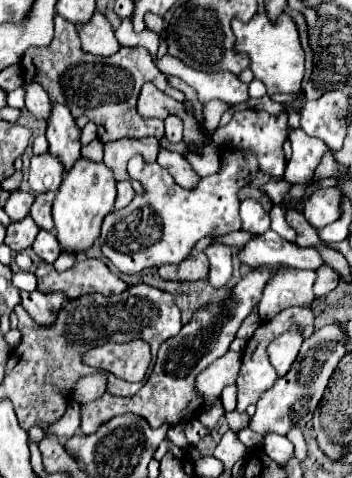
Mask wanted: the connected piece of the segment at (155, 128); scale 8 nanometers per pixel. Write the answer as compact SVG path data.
M60 16L54 18L54 38L48 46L30 46L22 58L22 68L26 74L32 74L40 86L50 94L50 100L70 108L72 116L86 116L98 128L104 126L104 140L118 138L144 138L164 136L162 120L146 120L136 112L136 100L144 82L154 82L158 90L166 92L174 100L184 100L180 90L168 86L166 76L156 70L146 48L120 48L114 56L94 56L80 50L80 38L76 26Z

